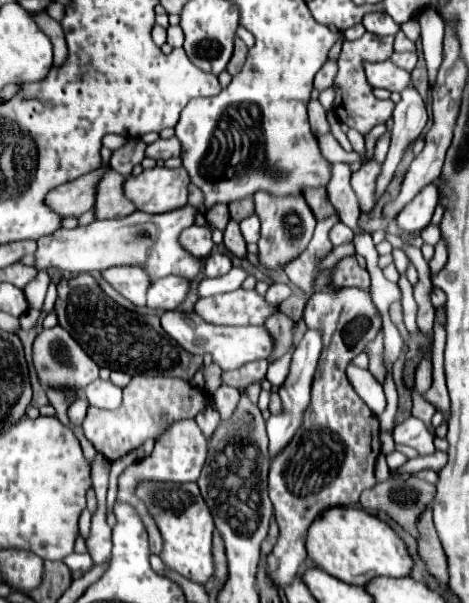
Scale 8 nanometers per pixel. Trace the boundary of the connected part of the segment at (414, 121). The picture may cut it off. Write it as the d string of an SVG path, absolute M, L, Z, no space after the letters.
M412 85L406 91L402 91L400 95L402 95L402 101L396 105L394 115L392 115L394 127L392 127L390 151L388 151L388 157L376 179L376 201L384 195L386 187L390 185L404 149L408 149L410 141L416 141L416 137L422 133L422 129L426 127L426 121L428 121L426 105Z

